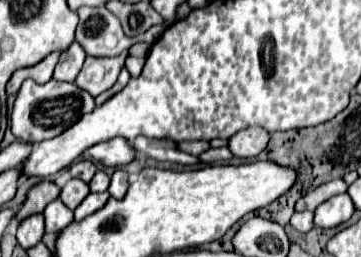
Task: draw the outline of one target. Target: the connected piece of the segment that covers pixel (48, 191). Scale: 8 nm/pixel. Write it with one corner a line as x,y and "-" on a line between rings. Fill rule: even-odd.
41,180
39,184
35,184
35,186
27,192
21,210
17,212
17,220
23,220
23,218
27,218
27,216
31,216
31,214
43,212
43,208
45,208
51,200
59,198
59,192
61,192
61,188
59,188
55,182

